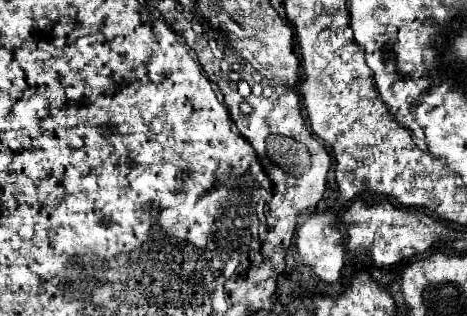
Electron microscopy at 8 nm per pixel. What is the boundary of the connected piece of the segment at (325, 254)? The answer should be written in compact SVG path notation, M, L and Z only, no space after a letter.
M335 210L315 214L297 232L297 250L303 262L323 280L337 282L343 262L343 238L335 226Z

